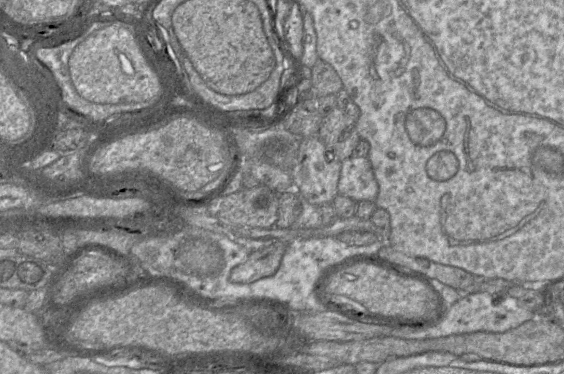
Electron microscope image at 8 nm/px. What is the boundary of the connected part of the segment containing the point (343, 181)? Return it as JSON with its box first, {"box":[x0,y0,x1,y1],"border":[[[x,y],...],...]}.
{"box":[338,157,378,202],"border":[[[350,157],[341,162],[338,194],[355,202],[375,201],[378,183],[368,157]]]}

